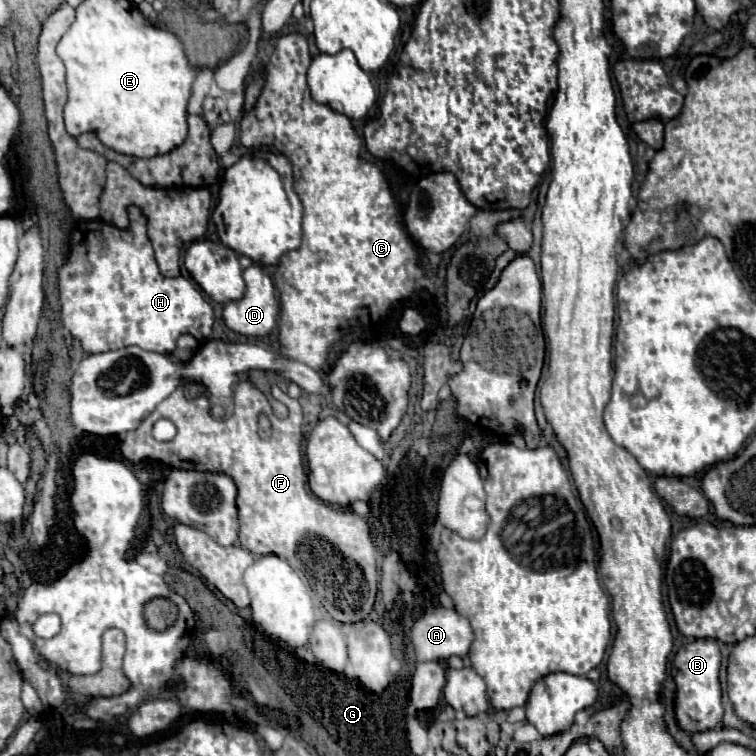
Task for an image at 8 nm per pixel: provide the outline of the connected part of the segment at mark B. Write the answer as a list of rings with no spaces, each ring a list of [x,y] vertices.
[[[698,638],[682,646],[672,662],[672,678],[678,688],[676,696],[676,720],[686,732],[704,732],[714,728],[724,714],[722,692],[720,692],[720,646],[714,638]]]

